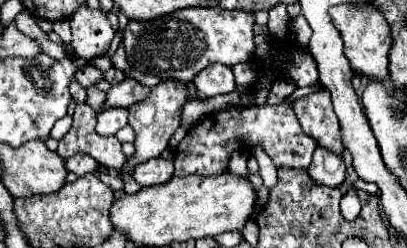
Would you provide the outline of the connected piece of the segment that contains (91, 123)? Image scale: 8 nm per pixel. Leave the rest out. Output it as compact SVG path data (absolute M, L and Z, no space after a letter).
M78 103L74 111L74 123L70 131L58 141L56 153L64 159L76 153L88 153L98 163L120 171L124 165L124 153L120 149L120 141L110 135L102 137L96 135L96 111L90 105Z

